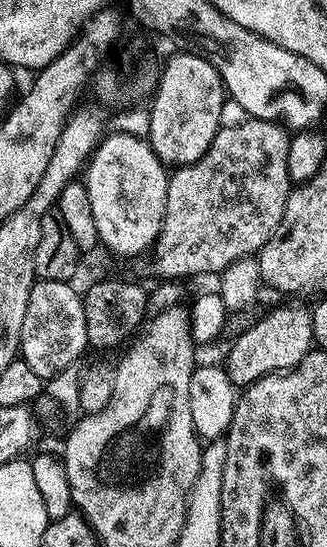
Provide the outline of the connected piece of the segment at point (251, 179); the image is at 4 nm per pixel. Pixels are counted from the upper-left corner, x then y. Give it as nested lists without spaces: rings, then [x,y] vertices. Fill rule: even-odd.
[[[248,119],[237,123],[237,127],[221,127],[201,159],[192,165],[178,166],[168,176],[163,226],[153,246],[155,269],[160,278],[184,279],[199,277],[202,273],[218,275],[229,263],[258,254],[273,231],[277,231],[287,196],[293,188],[289,175],[290,142],[288,130],[280,122]]]

